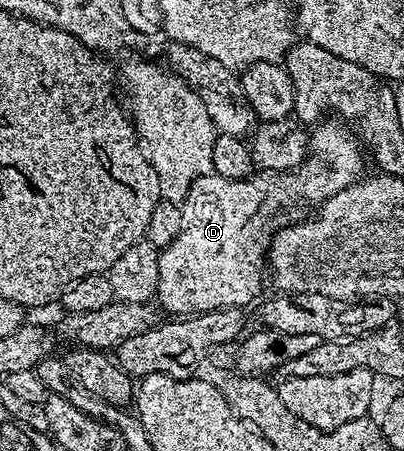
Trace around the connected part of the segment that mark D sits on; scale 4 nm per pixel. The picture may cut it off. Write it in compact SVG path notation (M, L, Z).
M322 123L320 126L314 127L313 141L309 144L309 154L304 160L303 164L299 168L299 172L283 172L283 170L276 171L258 171L252 174L250 177L246 177L243 180L228 180L222 176L216 174L210 174L207 176L201 176L195 183L189 187L189 194L187 197L187 211L185 212L185 225L183 230L179 234L179 238L175 238L175 242L171 242L171 246L160 249L161 257L159 258L159 286L157 287L156 299L161 300L163 307L177 318L188 318L199 312L216 312L223 308L240 308L244 309L245 304L249 304L257 296L257 291L261 288L261 267L264 269L267 264L266 252L267 244L261 239L265 236L265 228L267 222L277 213L293 207L295 204L301 202L314 202L314 204L320 204L322 201L329 197L333 197L339 191L348 188L350 185L356 185L358 183L361 171L365 168L366 157L361 156L329 156L329 148L333 148L341 139L344 138L345 132L341 128L332 128L331 125Z

